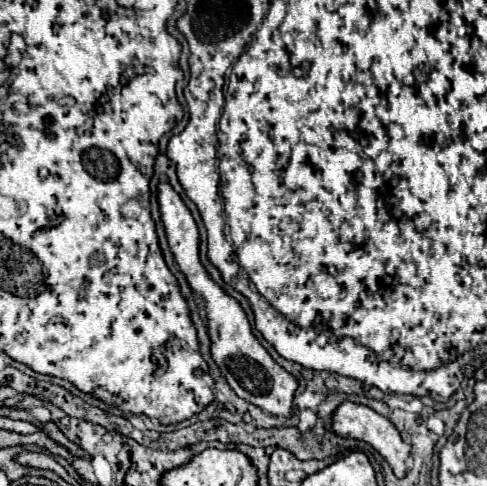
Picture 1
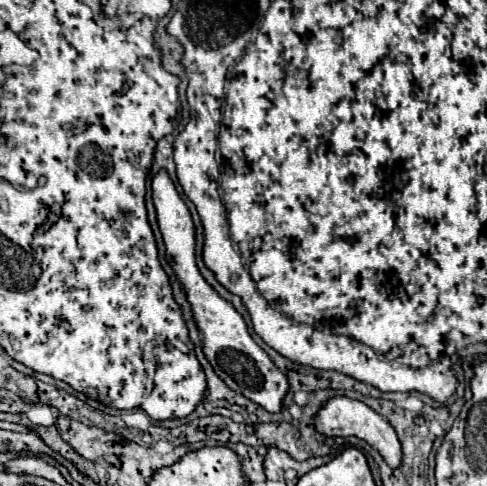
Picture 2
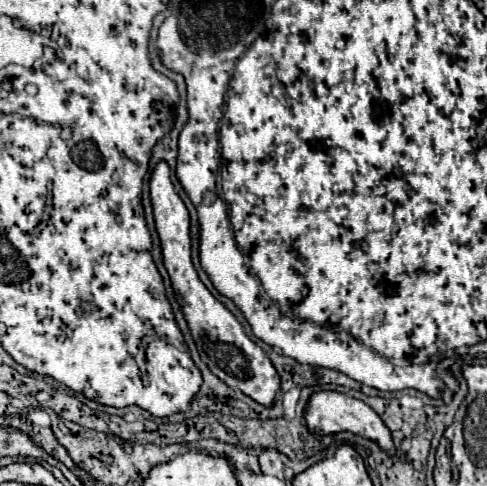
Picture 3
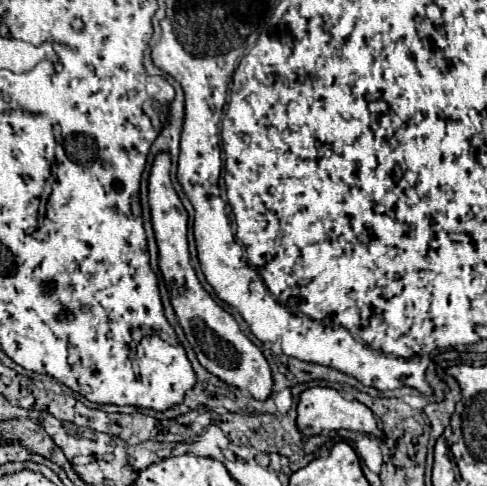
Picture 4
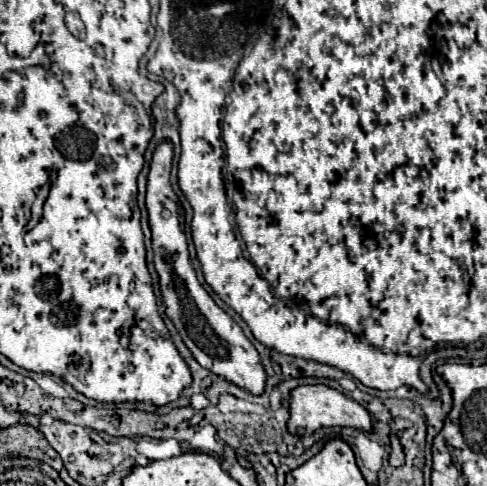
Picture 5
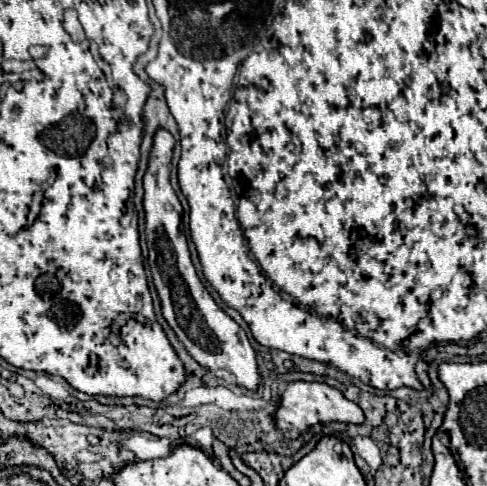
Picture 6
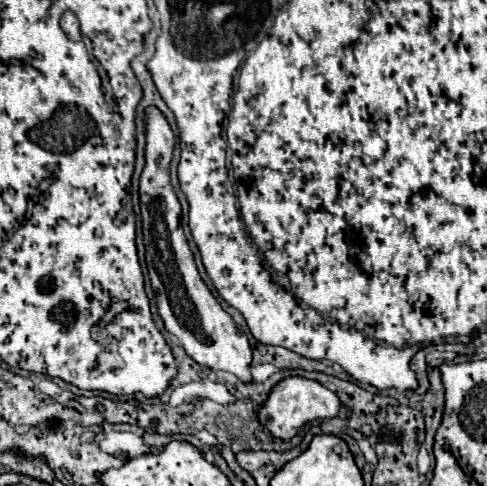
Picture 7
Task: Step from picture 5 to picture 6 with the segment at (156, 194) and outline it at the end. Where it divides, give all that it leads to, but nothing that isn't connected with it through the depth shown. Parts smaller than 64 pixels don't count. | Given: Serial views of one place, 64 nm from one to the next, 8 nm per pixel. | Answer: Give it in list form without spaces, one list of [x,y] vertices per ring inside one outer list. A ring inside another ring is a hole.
[[[158,128],[152,138],[148,170],[144,174],[144,212],[146,212],[146,242],[148,242],[148,264],[154,278],[154,286],[162,304],[162,316],[174,330],[178,340],[184,344],[188,354],[208,370],[230,370],[238,384],[256,390],[258,368],[256,352],[250,346],[246,332],[214,302],[210,292],[200,282],[196,268],[190,258],[188,242],[180,230],[182,206],[170,184],[170,160],[174,150],[174,138],[168,130]]]

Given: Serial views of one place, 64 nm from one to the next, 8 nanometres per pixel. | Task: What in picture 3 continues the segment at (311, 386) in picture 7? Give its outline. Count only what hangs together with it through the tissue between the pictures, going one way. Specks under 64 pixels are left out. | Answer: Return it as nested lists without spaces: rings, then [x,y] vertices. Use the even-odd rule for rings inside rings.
[[[320,390],[320,392],[312,392],[308,398],[308,404],[304,408],[304,420],[306,420],[306,428],[312,434],[336,434],[336,432],[352,432],[370,440],[376,440],[380,444],[380,448],[384,448],[388,454],[394,454],[394,444],[392,444],[392,436],[390,430],[384,426],[384,422],[380,420],[380,416],[362,400],[356,398],[346,398],[340,392],[332,392],[332,390]]]

